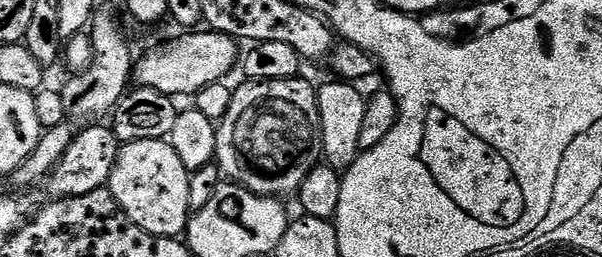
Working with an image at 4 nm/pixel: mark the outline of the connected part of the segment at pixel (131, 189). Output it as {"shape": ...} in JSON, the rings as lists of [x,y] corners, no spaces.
{"shape":[[[147,140],[125,144],[120,149],[114,170],[110,174],[107,187],[112,197],[120,204],[120,209],[128,215],[142,230],[155,236],[179,237],[187,229],[190,219],[190,173],[186,166],[182,166],[182,158],[174,154],[168,140]]]}

